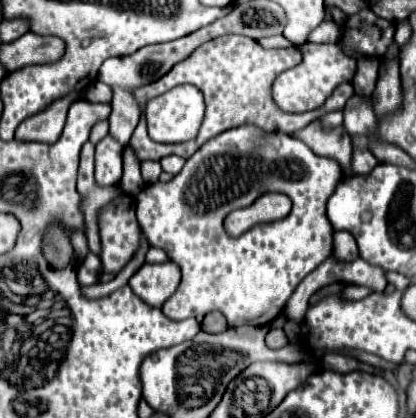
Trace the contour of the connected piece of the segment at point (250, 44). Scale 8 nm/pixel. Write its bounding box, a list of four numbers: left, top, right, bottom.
[130,34,354,160]

